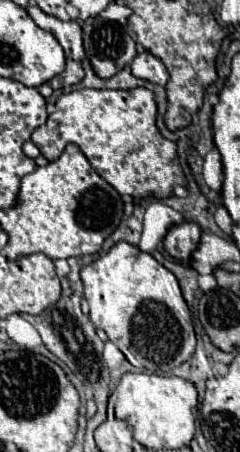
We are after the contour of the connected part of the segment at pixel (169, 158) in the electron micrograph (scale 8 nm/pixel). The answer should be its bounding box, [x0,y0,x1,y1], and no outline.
[30,88,186,198]

